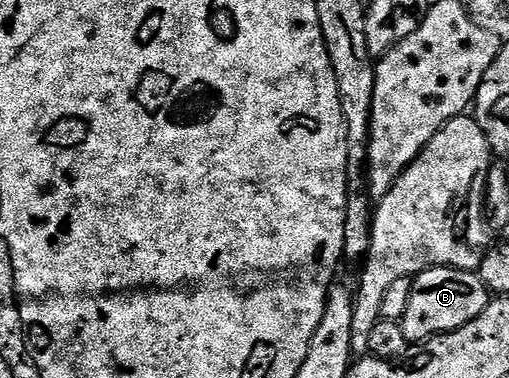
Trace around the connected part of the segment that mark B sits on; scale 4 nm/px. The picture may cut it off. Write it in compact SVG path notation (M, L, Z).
M429 268L413 280L411 299L407 301L407 310L399 322L410 342L429 340L442 332L453 332L483 314L490 299L489 287L476 272L458 268Z

